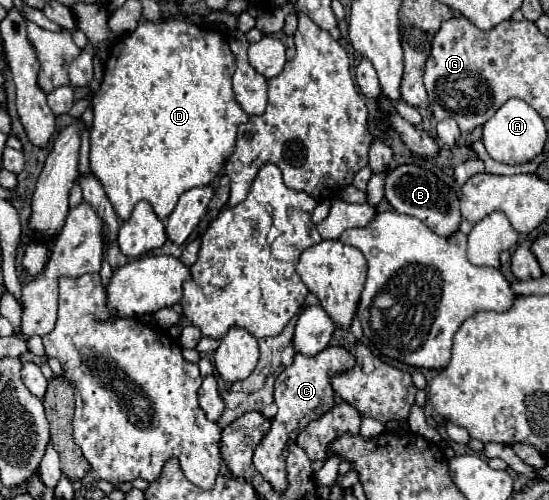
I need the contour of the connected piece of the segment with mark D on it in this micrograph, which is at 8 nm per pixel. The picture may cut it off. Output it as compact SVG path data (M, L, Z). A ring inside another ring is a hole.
M167 20L167 22L161 22L161 24L141 22L135 32L127 34L125 38L121 38L115 44L113 54L105 64L105 76L103 76L101 88L95 94L95 102L93 102L95 120L93 120L93 126L91 126L91 156L89 156L91 162L89 162L89 170L103 184L103 190L105 190L109 202L113 204L117 216L123 222L131 216L131 210L141 200L151 204L151 208L153 208L153 212L157 214L159 220L165 220L173 212L173 208L175 208L175 204L177 204L177 200L179 200L179 196L183 192L187 192L187 190L191 190L195 186L207 186L219 174L225 160L233 154L235 140L237 140L237 126L249 120L249 116L243 112L243 108L235 100L235 94L233 94L233 88L231 88L233 72L235 72L235 56L231 54L231 48L229 48L229 42L225 40L225 36L221 32L207 30L207 28L195 26L191 22L179 22L179 20Z

